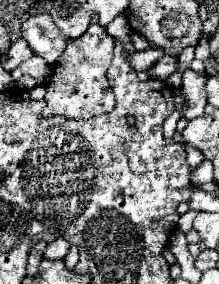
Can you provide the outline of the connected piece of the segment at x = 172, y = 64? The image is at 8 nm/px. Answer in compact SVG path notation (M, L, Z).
M164 55L164 57L148 71L148 75L166 81L172 73L176 73L176 69L178 69L178 59L172 59L172 55Z

